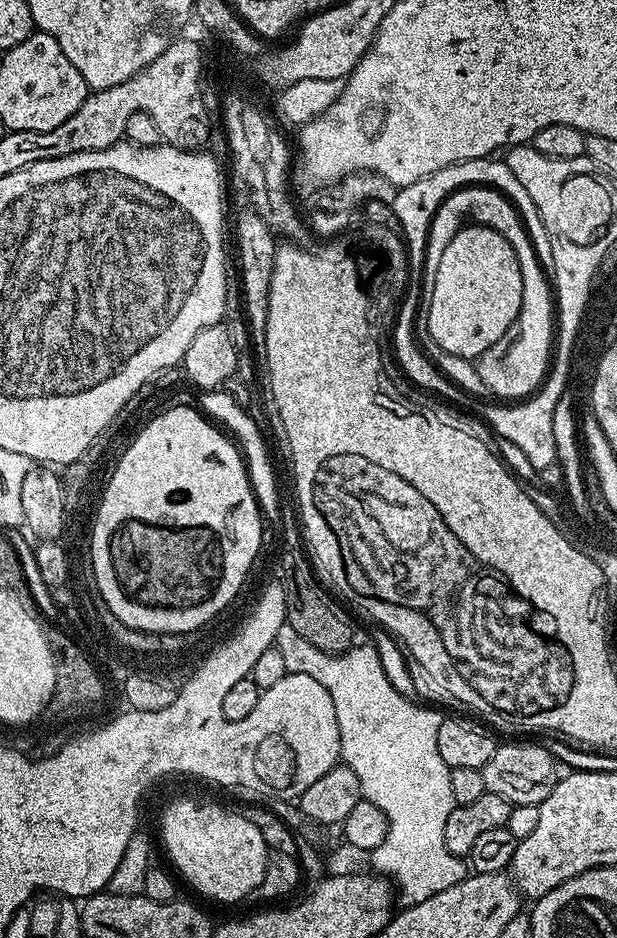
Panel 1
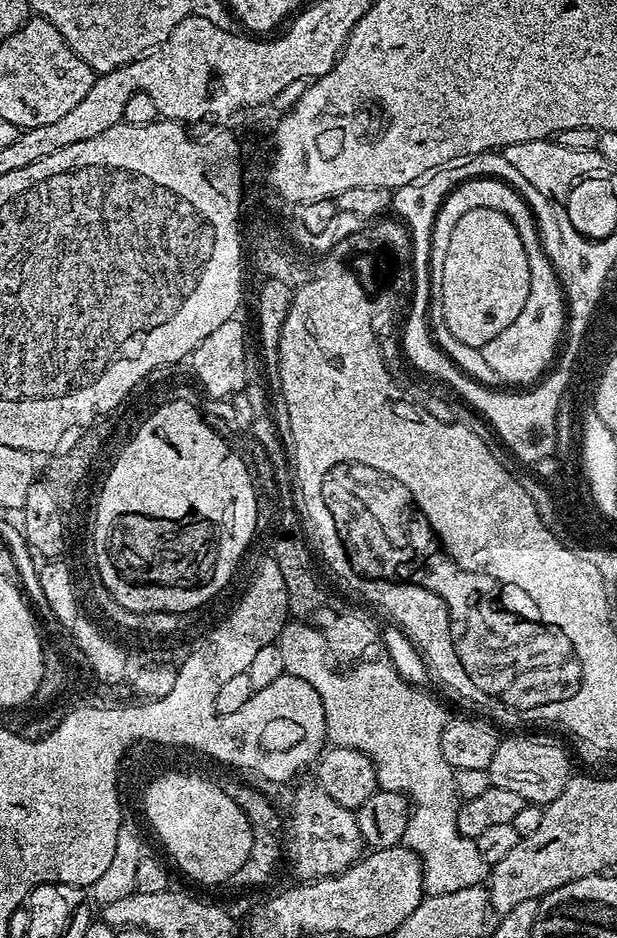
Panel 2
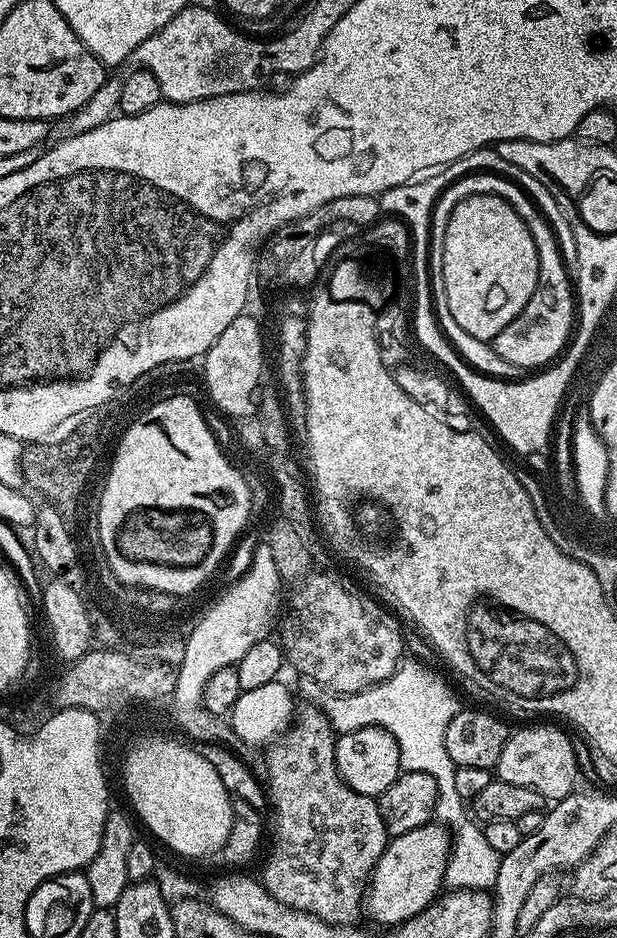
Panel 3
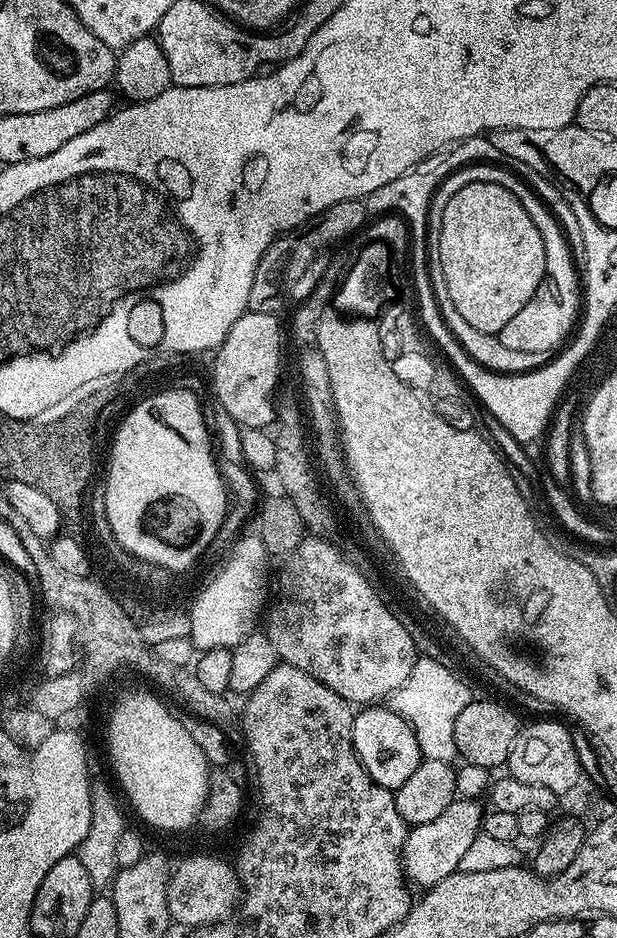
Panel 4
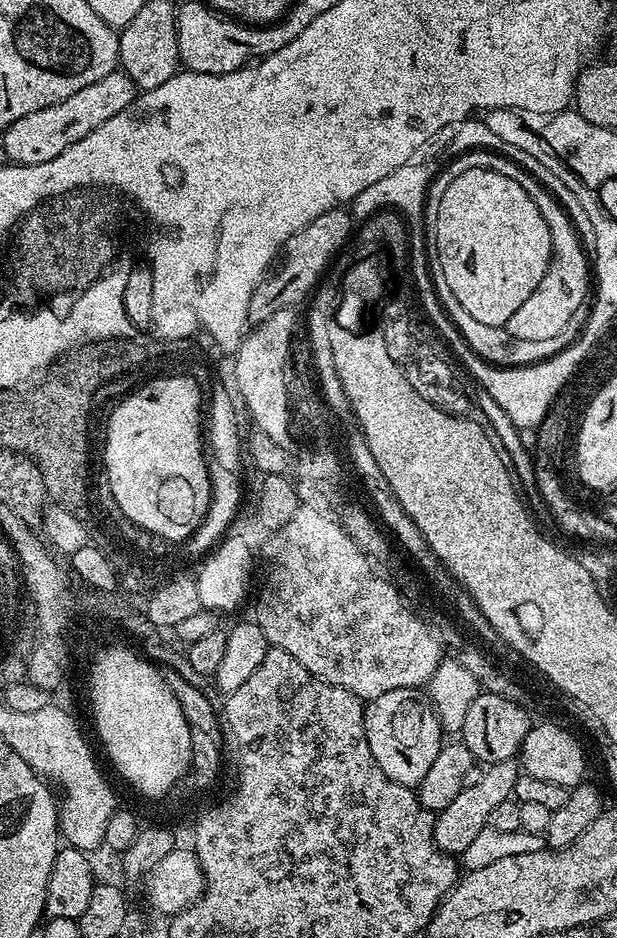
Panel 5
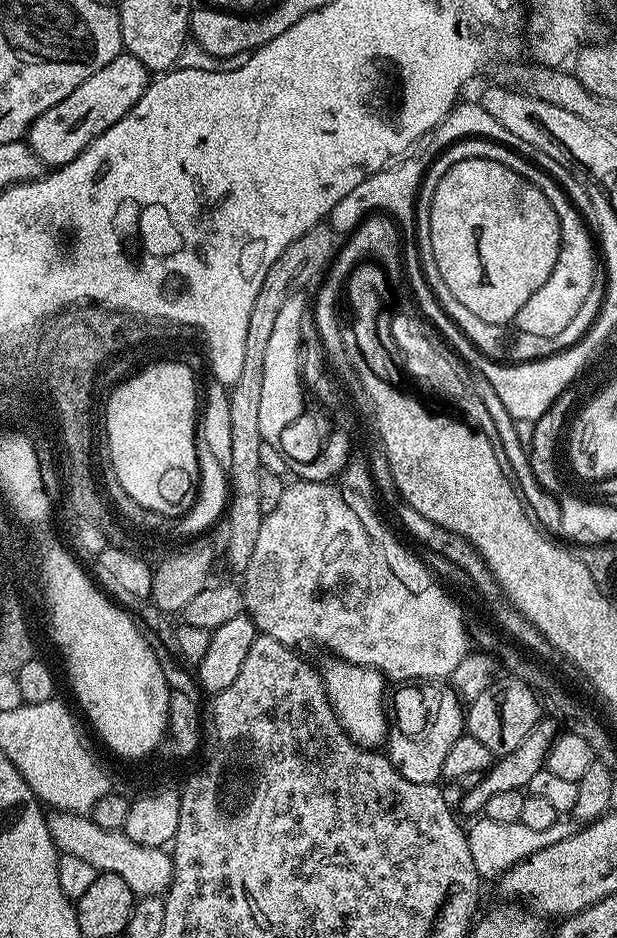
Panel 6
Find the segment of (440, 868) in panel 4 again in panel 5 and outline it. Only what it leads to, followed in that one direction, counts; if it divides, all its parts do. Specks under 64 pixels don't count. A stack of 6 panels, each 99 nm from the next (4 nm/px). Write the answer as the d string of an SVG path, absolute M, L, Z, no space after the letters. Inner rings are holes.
M515 759L487 765L483 771L482 778L474 786L464 787L458 798L446 806L446 810L435 813L434 842L443 852L463 854L466 846L470 846L470 842L474 842L474 838L478 838L478 834L488 827L490 810L495 810L501 802L513 799L516 780L522 774L521 765Z

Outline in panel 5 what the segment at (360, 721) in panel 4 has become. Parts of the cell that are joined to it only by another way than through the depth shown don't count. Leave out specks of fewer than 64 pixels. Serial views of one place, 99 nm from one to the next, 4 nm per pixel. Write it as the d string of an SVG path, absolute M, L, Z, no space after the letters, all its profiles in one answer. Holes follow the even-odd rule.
M403 688L402 690L390 690L386 694L378 694L378 698L367 701L364 704L364 729L366 730L366 742L370 746L370 754L374 754L374 762L382 766L382 774L386 774L394 782L418 786L422 778L426 778L426 770L430 770L434 758L438 758L442 747L442 729L440 717L431 703L423 699L415 700L418 695L415 688Z

